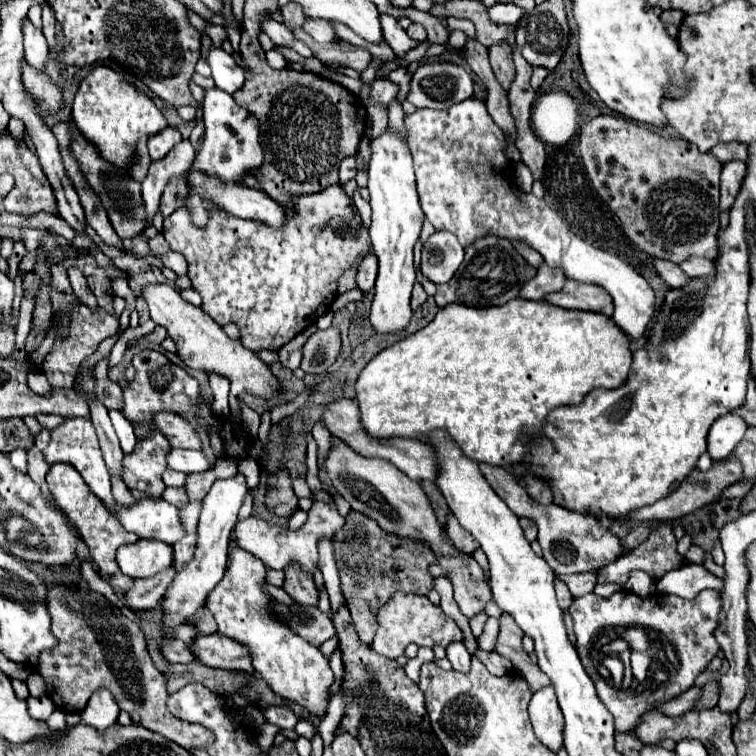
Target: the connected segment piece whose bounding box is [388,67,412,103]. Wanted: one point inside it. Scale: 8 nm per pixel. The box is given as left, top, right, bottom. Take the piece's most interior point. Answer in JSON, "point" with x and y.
{"point":[401,76]}

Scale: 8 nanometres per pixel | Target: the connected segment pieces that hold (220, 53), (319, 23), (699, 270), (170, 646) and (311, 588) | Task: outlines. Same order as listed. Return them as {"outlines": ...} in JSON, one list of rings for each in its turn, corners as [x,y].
{"outlines":[[[[212,47],[208,55],[208,63],[212,67],[212,77],[218,89],[228,91],[232,95],[244,85],[244,71],[238,67],[234,57],[228,55],[224,49]]],[[[308,19],[304,25],[304,31],[320,45],[330,45],[330,43],[334,43],[334,37],[336,37],[334,29],[324,19]]],[[[692,257],[692,259],[684,261],[680,267],[692,279],[694,277],[706,277],[706,275],[712,275],[712,271],[716,271],[716,263],[708,261],[708,259],[702,259],[702,257]]],[[[174,639],[164,645],[164,659],[170,663],[190,663],[196,657],[192,655],[192,649],[184,641]]],[[[288,567],[284,571],[284,591],[300,605],[318,605],[318,589],[314,585],[312,575],[304,575],[300,567]]]]}

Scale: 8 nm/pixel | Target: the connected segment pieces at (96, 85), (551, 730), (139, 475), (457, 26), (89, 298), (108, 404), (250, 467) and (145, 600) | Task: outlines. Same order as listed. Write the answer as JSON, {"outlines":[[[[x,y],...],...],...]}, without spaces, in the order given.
{"outlines":[[[[104,65],[94,67],[86,75],[86,79],[80,83],[80,89],[78,89],[78,93],[74,97],[74,105],[72,105],[72,119],[74,119],[76,127],[80,129],[80,133],[88,141],[94,139],[94,143],[102,151],[104,159],[108,159],[116,167],[130,165],[132,151],[134,151],[138,139],[144,135],[146,137],[154,135],[152,139],[148,139],[150,157],[154,161],[162,159],[176,143],[182,141],[180,131],[174,127],[168,127],[162,111],[152,103],[152,99],[146,93],[138,91],[134,85],[124,81],[124,77],[120,73],[114,73],[110,67],[104,67]]],[[[548,685],[532,695],[532,701],[528,705],[530,723],[534,729],[534,735],[548,747],[552,753],[558,753],[564,745],[562,741],[562,729],[564,729],[564,717],[556,701],[554,687]]],[[[152,433],[148,439],[138,441],[130,455],[124,455],[122,481],[128,489],[138,489],[148,495],[160,497],[166,489],[162,473],[166,471],[166,455],[170,443],[162,433]]],[[[451,16],[446,19],[446,25],[449,30],[461,30],[465,32],[470,38],[475,38],[475,26],[467,19],[458,19]]],[[[71,267],[67,270],[68,277],[71,283],[71,287],[74,291],[74,294],[88,307],[96,307],[96,297],[92,295],[90,291],[86,278],[83,275],[81,270],[78,270],[77,267]]],[[[102,359],[95,367],[96,389],[94,396],[104,403],[106,409],[122,411],[122,389],[118,383],[108,379],[108,359]]],[[[246,457],[245,460],[238,465],[238,472],[245,477],[249,489],[259,484],[261,469],[256,460]]],[[[172,567],[168,571],[160,571],[160,575],[154,575],[152,579],[136,579],[134,587],[124,595],[124,601],[132,609],[152,609],[158,605],[158,601],[164,597],[164,591],[174,579]]]]}

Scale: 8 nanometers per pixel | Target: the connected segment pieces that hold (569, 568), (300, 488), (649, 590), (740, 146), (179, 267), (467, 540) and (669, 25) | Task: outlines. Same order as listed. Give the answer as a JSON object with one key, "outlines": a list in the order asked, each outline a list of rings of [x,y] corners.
{"outlines":[[[[480,463],[480,471],[490,483],[490,487],[496,491],[496,495],[518,515],[518,517],[528,517],[536,521],[538,525],[538,543],[542,547],[546,563],[552,567],[556,575],[564,573],[586,573],[586,571],[598,571],[606,565],[610,565],[616,557],[622,557],[626,551],[616,535],[612,535],[606,527],[604,521],[592,517],[592,515],[582,515],[582,513],[572,513],[566,511],[560,505],[540,505],[534,503],[524,487],[514,479],[514,475],[504,469],[504,467],[488,467],[488,463]]],[[[298,475],[298,477],[294,479],[294,493],[298,495],[298,499],[302,499],[302,497],[312,497],[310,487],[308,487],[308,483],[306,483],[306,475]]],[[[632,571],[628,579],[630,581],[626,585],[626,591],[632,591],[640,597],[648,597],[654,593],[654,579],[646,571]]],[[[718,143],[714,149],[712,149],[712,155],[716,155],[722,163],[728,163],[728,161],[748,161],[748,145],[744,143]]],[[[170,253],[170,255],[166,257],[166,265],[168,265],[178,276],[187,275],[188,263],[183,255]]],[[[452,513],[448,515],[448,535],[455,548],[465,554],[472,554],[480,547],[480,545],[476,543],[476,539],[474,539],[464,527],[460,527],[458,519],[456,519]]],[[[670,9],[670,11],[664,11],[664,13],[660,15],[660,19],[662,19],[662,23],[666,25],[666,31],[668,31],[672,37],[676,37],[676,35],[678,35],[678,29],[680,29],[680,23],[682,23],[682,19],[684,19],[684,11]]]]}

